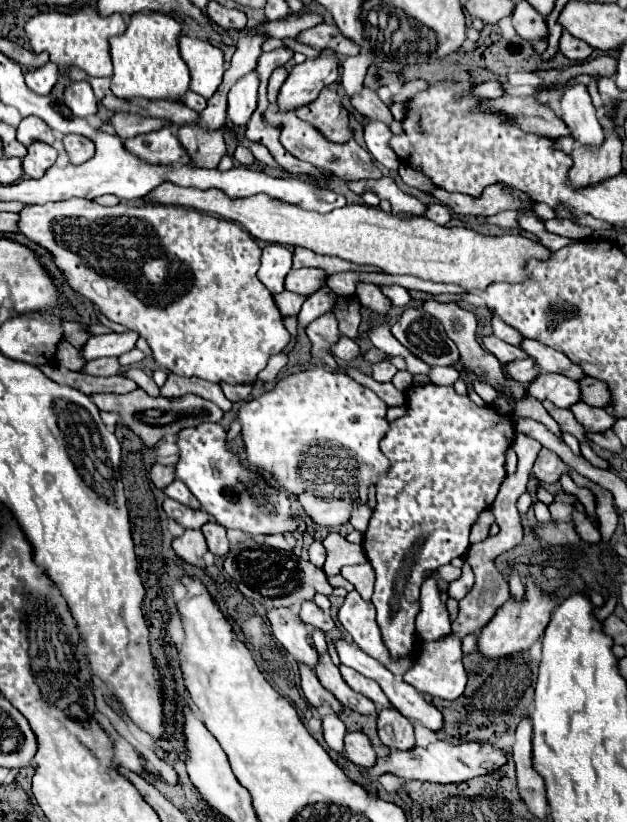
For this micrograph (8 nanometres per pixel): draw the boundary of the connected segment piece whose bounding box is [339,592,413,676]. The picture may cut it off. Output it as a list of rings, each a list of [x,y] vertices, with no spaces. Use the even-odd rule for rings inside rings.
[[[349,592],[345,598],[345,604],[339,610],[339,620],[343,628],[353,636],[355,644],[365,650],[369,656],[379,660],[383,666],[387,666],[395,676],[403,676],[411,664],[413,656],[403,658],[403,660],[391,660],[383,640],[381,640],[381,630],[375,622],[375,606],[373,602],[367,602],[359,596],[359,592]]]

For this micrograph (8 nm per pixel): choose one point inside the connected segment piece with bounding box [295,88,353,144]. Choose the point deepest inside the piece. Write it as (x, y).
(327, 113)

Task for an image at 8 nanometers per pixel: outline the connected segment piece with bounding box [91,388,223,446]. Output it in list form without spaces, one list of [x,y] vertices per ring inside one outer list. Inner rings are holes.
[[[137,388],[129,394],[93,394],[91,400],[99,410],[119,412],[121,422],[127,424],[143,440],[145,446],[155,446],[165,434],[173,434],[173,432],[177,434],[183,428],[199,426],[203,422],[219,422],[223,418],[223,412],[215,402],[195,394],[187,394],[181,398],[163,398],[163,396],[151,398],[145,390]]]

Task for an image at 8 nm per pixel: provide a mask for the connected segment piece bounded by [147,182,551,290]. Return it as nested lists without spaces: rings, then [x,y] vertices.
[[[163,182],[149,196],[157,204],[185,206],[201,212],[217,214],[225,220],[241,224],[253,238],[283,244],[303,246],[317,254],[339,256],[355,264],[373,264],[387,274],[411,274],[431,282],[455,282],[465,290],[485,290],[491,282],[523,282],[527,278],[525,262],[529,258],[549,258],[549,250],[521,234],[481,236],[469,228],[447,228],[427,218],[397,218],[371,206],[343,206],[327,214],[309,212],[299,206],[271,200],[265,194],[231,200],[221,190],[183,188]]]

